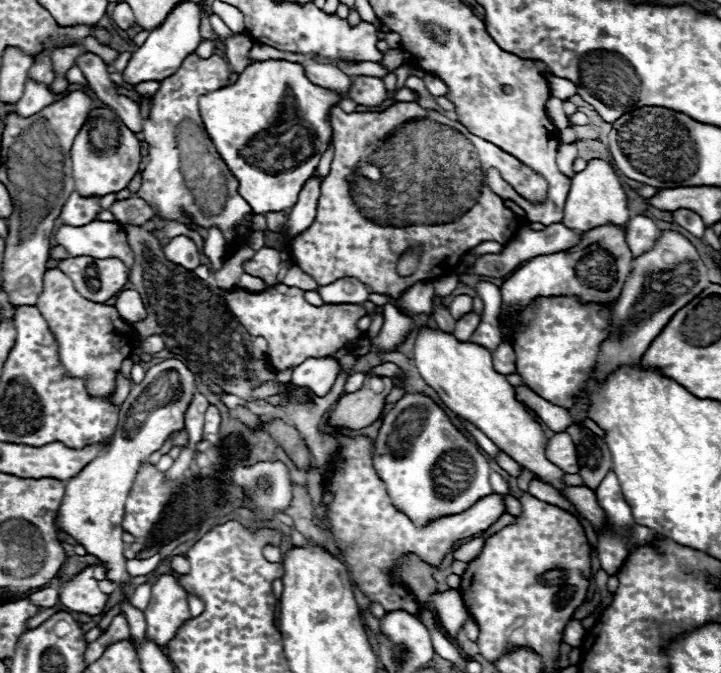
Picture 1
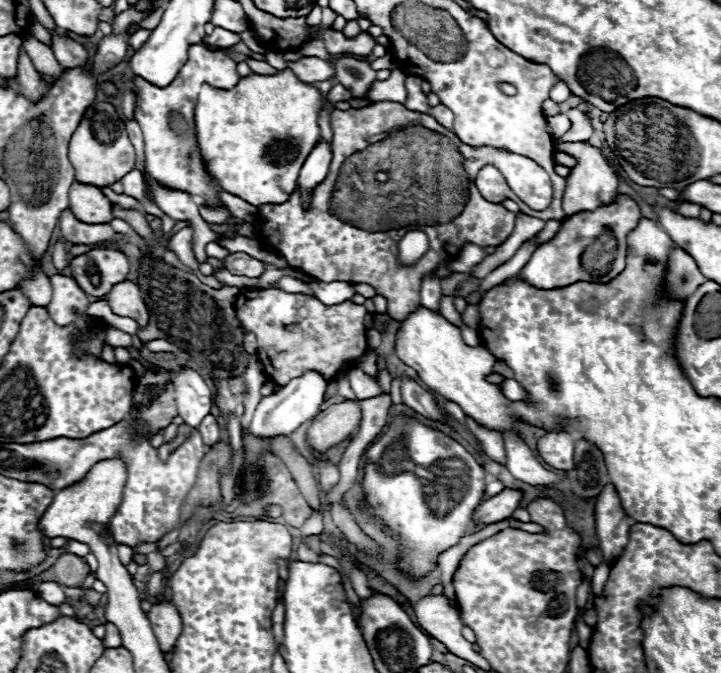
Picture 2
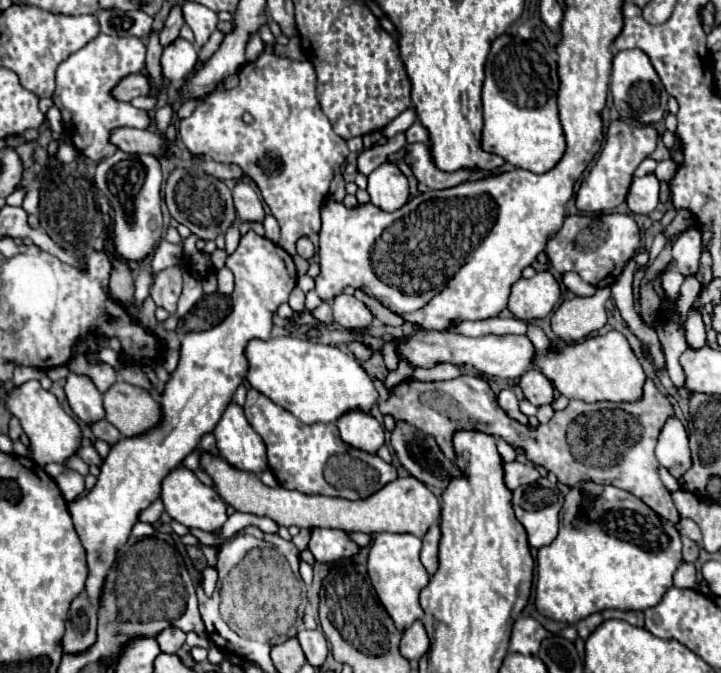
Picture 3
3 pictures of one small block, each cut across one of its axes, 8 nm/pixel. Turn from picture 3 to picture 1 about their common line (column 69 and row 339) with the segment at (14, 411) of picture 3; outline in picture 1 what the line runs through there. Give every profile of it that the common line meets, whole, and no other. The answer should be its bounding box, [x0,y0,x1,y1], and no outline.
[414,326,604,530]

